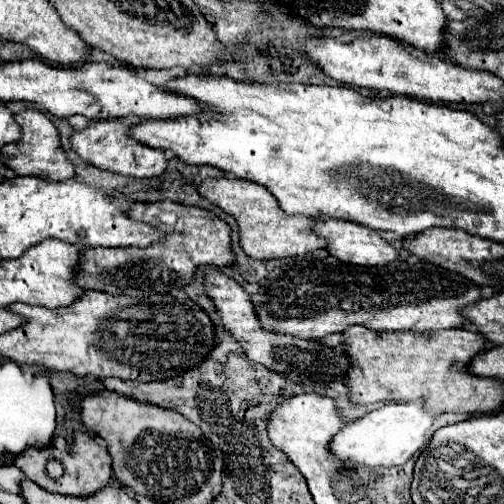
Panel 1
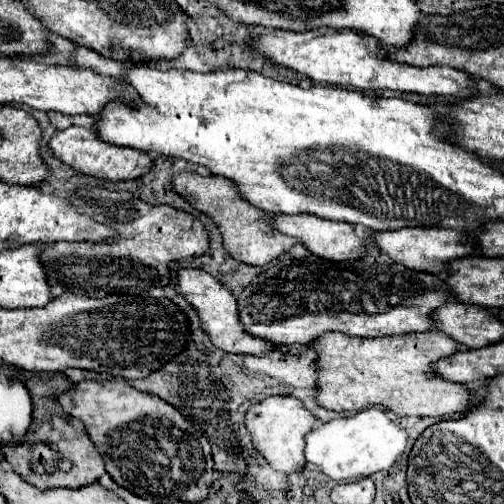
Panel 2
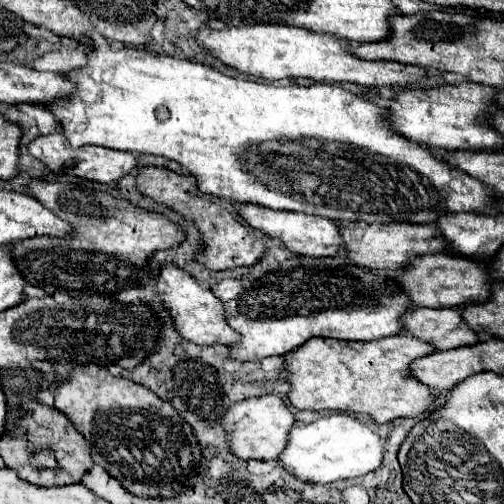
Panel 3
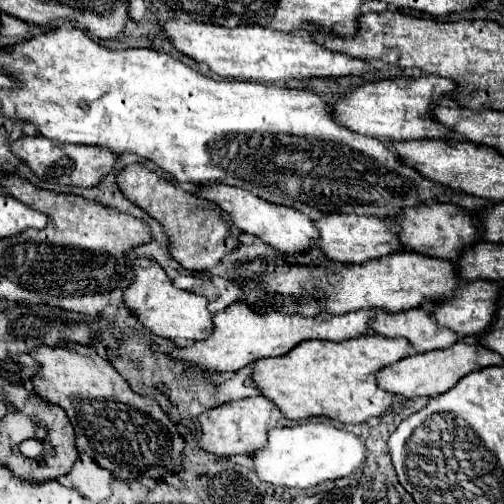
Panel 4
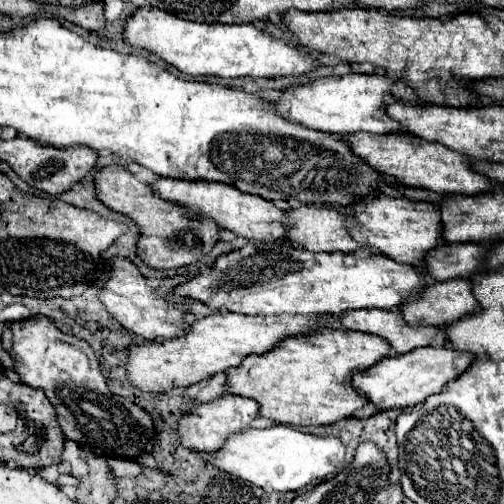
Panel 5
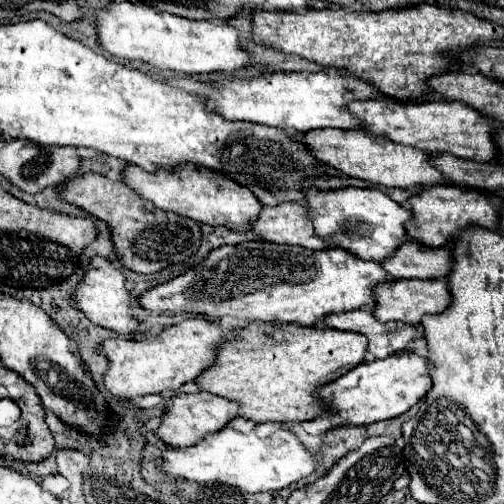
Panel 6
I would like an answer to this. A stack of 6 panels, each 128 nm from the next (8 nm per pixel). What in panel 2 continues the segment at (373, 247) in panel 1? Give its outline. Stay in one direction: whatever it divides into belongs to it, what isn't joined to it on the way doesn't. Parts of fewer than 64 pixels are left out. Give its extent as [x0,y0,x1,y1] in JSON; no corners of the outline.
[272,214,366,260]

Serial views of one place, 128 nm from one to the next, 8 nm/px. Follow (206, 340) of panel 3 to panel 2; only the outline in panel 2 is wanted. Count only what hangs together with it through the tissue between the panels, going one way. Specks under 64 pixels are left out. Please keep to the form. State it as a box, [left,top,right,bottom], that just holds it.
[176,268,274,354]

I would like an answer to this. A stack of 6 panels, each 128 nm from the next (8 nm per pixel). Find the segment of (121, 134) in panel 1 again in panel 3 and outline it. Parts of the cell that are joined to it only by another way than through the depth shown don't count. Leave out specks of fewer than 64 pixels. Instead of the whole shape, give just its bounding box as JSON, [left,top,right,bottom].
[28,132,136,184]

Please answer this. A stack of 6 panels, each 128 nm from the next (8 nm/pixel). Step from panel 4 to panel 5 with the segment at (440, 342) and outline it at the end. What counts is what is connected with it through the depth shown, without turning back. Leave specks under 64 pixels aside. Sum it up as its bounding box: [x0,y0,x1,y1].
[340,308,444,354]

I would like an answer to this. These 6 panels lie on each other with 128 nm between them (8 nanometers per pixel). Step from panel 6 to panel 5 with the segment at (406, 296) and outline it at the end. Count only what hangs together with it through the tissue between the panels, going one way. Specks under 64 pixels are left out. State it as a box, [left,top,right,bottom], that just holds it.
[400,278,480,326]

